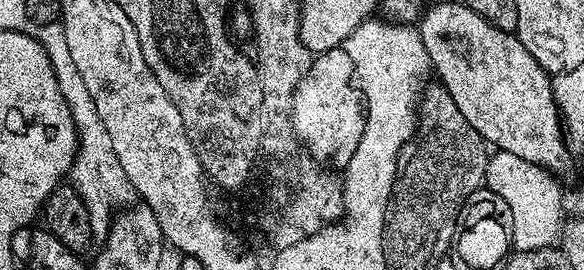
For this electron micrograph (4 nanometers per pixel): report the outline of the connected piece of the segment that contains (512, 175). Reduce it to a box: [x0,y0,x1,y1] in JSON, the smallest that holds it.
[485,151,564,252]

